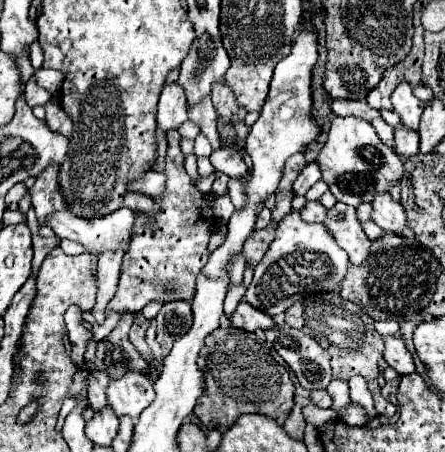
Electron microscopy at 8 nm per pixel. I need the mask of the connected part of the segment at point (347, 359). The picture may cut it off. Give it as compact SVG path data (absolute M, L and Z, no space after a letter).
M333 292L313 294L303 300L297 300L293 308L285 310L285 322L313 336L329 352L333 374L337 378L349 380L355 374L363 376L369 384L369 390L373 394L375 408L379 414L385 414L385 416L395 414L397 408L381 396L381 388L377 384L377 376L379 376L377 360L381 358L381 352L383 352L383 340L381 340L381 334L373 326L373 318L367 316L361 306L357 306L355 302L343 300L339 294L333 294Z

